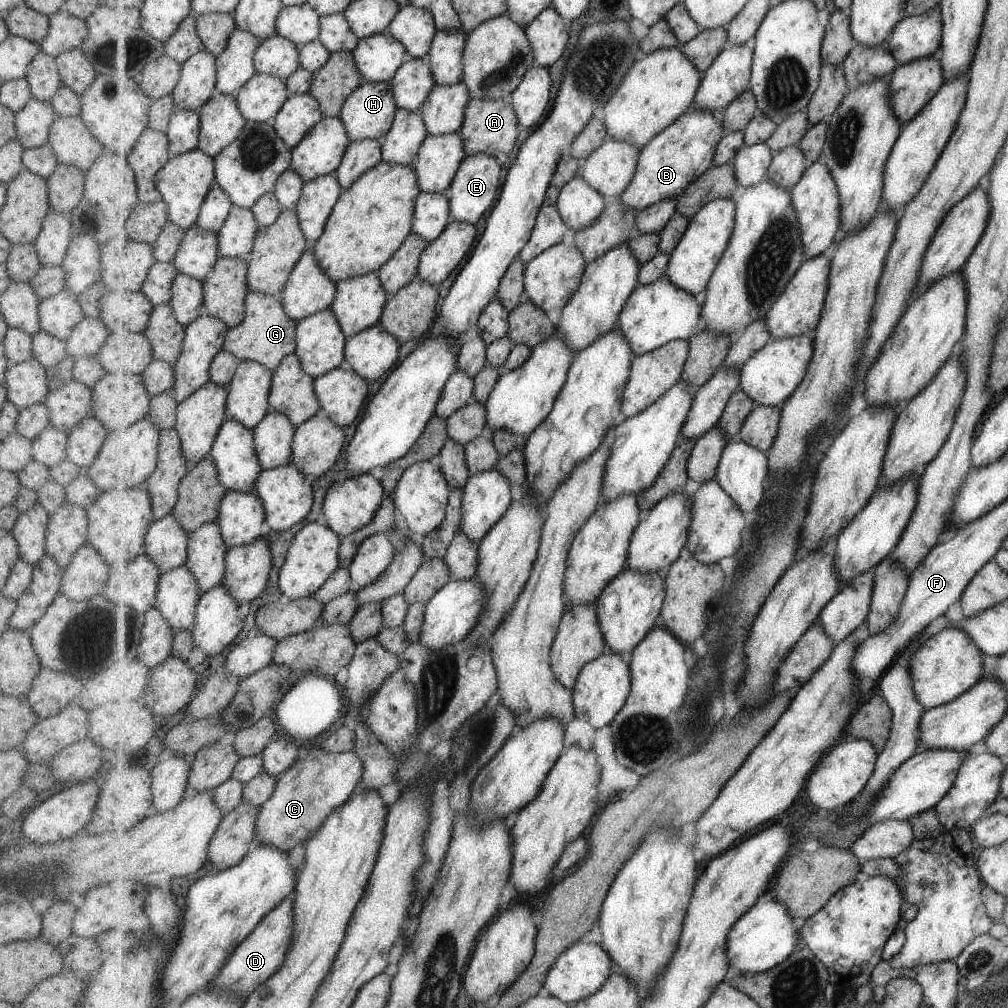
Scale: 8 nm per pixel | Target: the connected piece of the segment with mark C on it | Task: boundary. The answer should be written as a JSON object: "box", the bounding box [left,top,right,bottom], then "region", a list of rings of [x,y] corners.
{"box":[256,747,364,853],"region":[[[321,747],[319,750],[311,748],[305,758],[278,777],[273,796],[260,806],[256,838],[260,837],[264,845],[289,853],[321,830],[331,813],[349,801],[351,794],[359,790],[364,772],[363,760],[354,751],[330,753]]]}

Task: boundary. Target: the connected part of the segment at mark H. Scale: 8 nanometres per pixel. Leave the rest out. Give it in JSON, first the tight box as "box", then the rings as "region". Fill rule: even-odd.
{"box":[340,81,398,141],"region":[[[366,81],[345,101],[340,117],[352,141],[381,140],[392,130],[398,109],[389,81]]]}

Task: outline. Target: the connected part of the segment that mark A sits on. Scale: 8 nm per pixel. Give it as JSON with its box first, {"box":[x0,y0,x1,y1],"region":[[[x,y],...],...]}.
{"box":[460,97,521,162],"region":[[[472,97],[466,108],[465,120],[460,133],[468,156],[489,153],[505,162],[505,154],[511,154],[517,148],[519,134],[521,134],[520,129],[521,124],[516,109],[513,108],[509,99]]]}

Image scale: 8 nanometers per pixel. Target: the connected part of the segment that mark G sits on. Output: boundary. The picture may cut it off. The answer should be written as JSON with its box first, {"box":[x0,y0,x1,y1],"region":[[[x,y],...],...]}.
{"box":[225,291,296,371],"region":[[[251,291],[246,299],[246,317],[241,324],[229,329],[225,350],[235,353],[240,360],[256,360],[272,371],[277,370],[287,355],[296,352],[296,320],[290,319],[279,295]]]}

